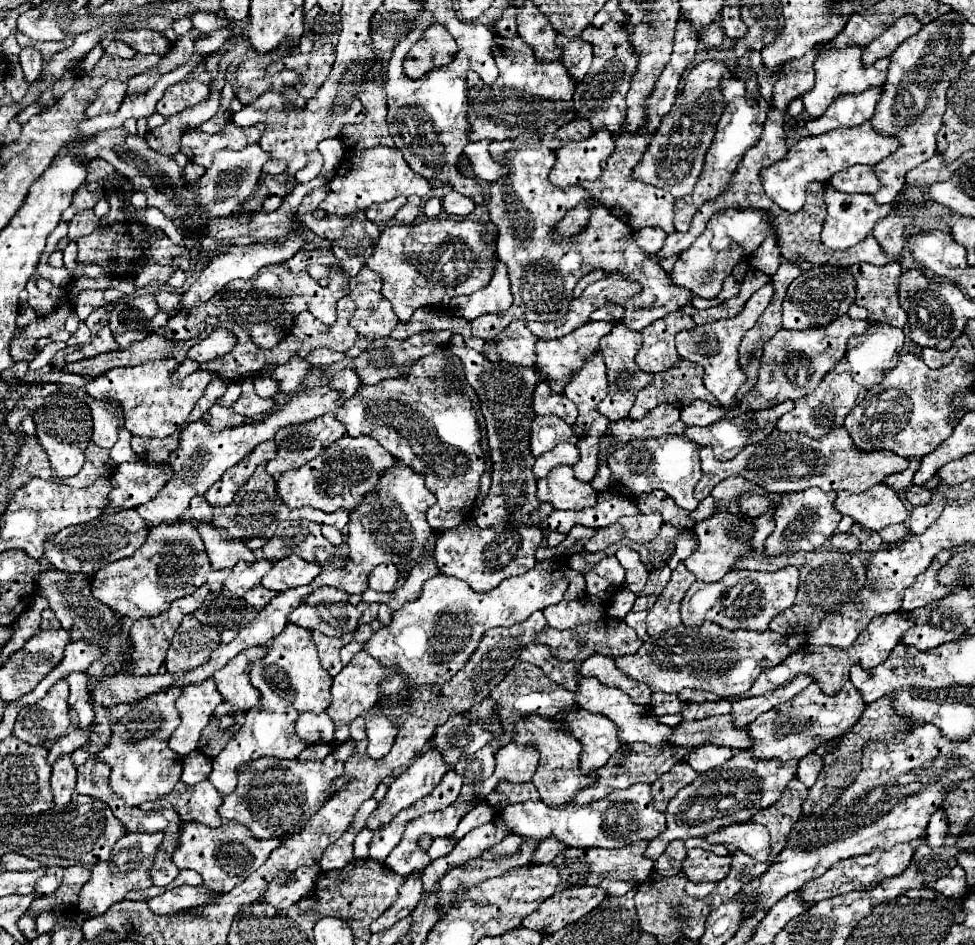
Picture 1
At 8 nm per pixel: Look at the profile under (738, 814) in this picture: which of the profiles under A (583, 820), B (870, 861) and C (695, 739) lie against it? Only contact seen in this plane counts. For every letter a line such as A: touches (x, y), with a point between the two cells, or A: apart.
A: touches (662, 831)
B: apart
C: touches (743, 748)

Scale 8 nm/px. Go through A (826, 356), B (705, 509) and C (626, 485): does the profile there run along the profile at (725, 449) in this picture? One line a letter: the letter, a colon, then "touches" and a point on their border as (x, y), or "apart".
A: touches (778, 402)
B: apart
C: touches (690, 439)

